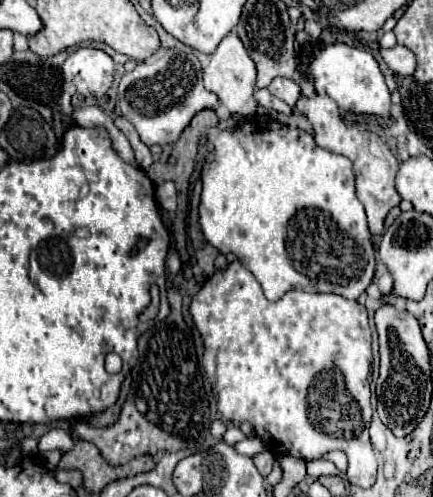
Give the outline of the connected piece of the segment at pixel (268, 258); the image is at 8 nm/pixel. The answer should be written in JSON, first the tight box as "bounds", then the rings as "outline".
{"bounds":[199,115,375,301],"outline":[[[261,115],[245,121],[241,127],[237,127],[233,131],[227,131],[227,129],[219,131],[215,139],[205,137],[205,143],[211,143],[213,153],[211,153],[211,159],[205,161],[203,171],[201,171],[203,193],[201,193],[201,205],[199,205],[199,223],[201,223],[203,235],[219,253],[235,253],[237,259],[241,261],[241,265],[245,265],[255,275],[255,279],[259,281],[259,285],[269,301],[281,299],[291,289],[337,293],[345,299],[357,299],[367,289],[367,285],[371,283],[373,271],[375,271],[375,249],[371,245],[363,205],[355,197],[355,175],[353,175],[353,169],[351,169],[351,163],[347,157],[335,155],[335,153],[329,153],[329,151],[317,147],[313,143],[313,137],[299,127],[289,127],[289,125],[279,123],[277,119],[269,119],[269,117],[261,117]]]}

